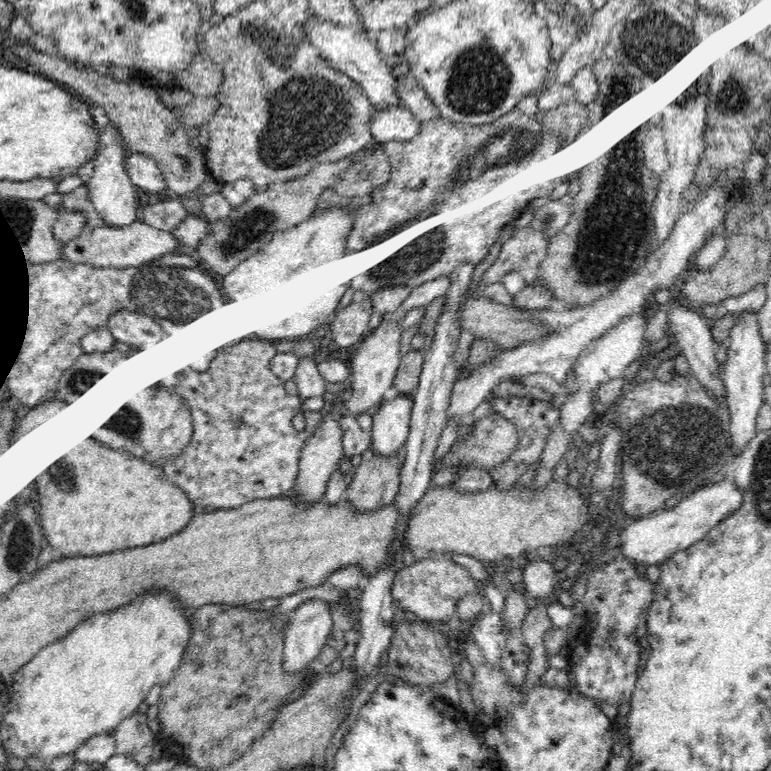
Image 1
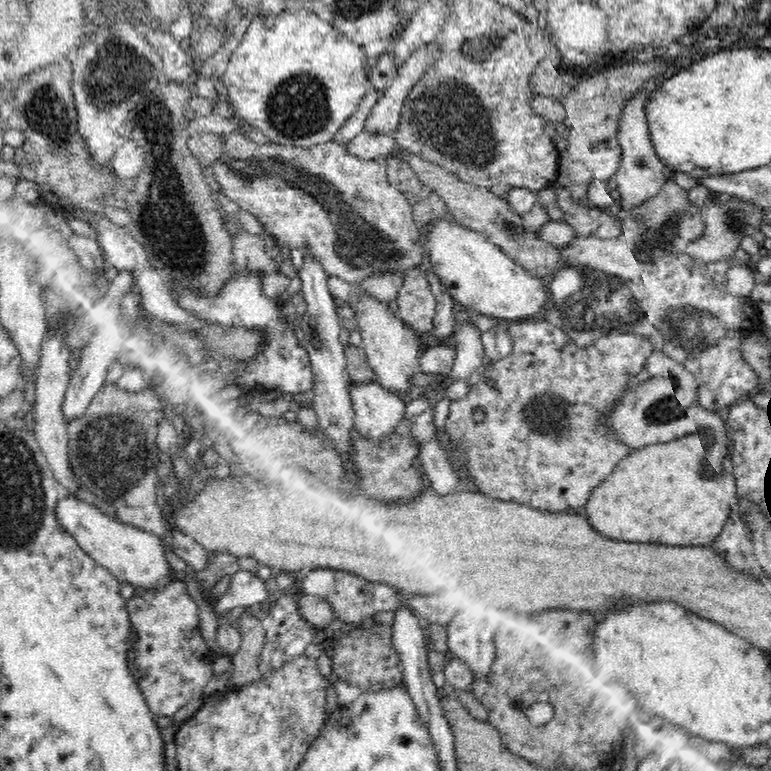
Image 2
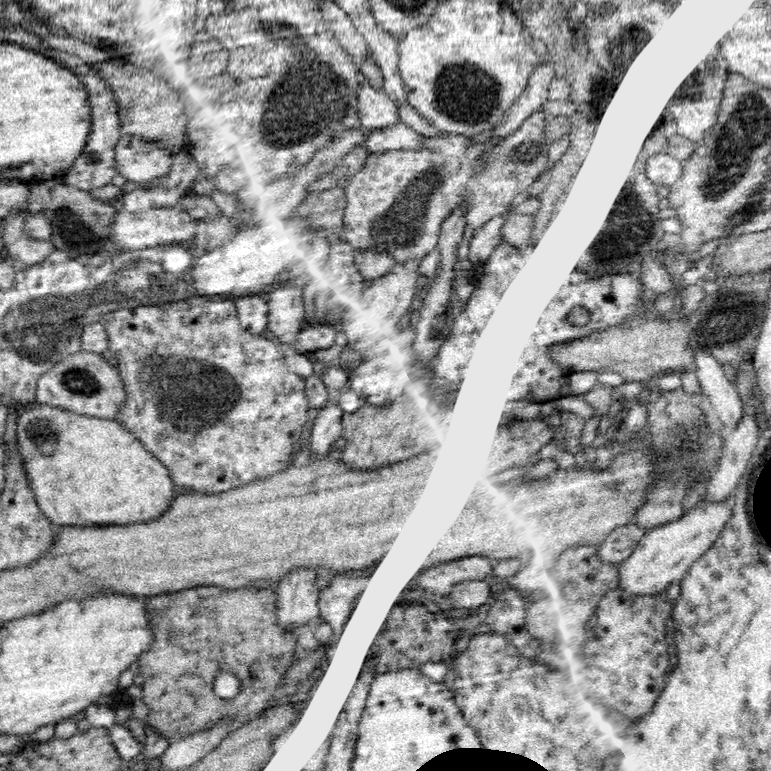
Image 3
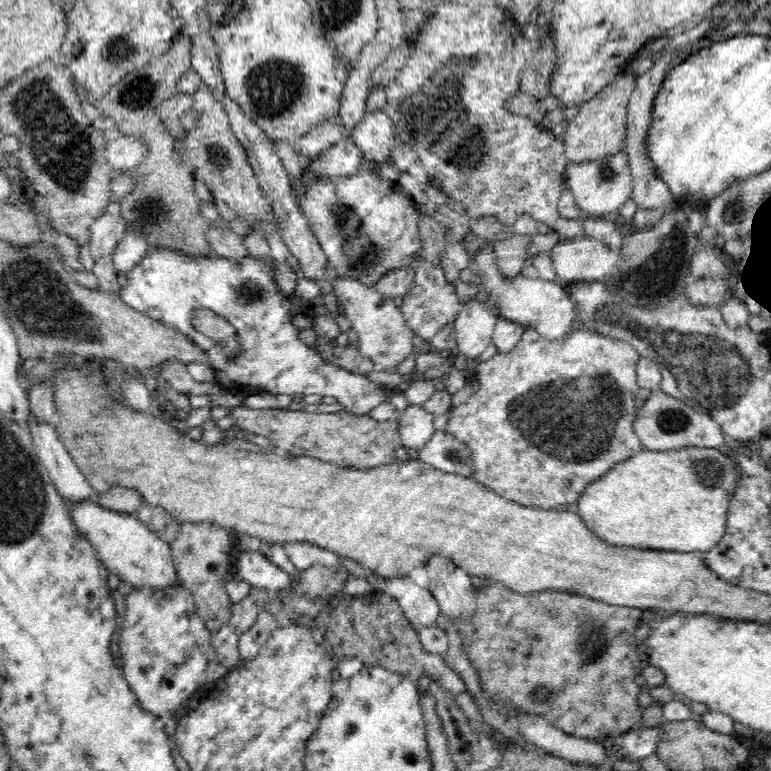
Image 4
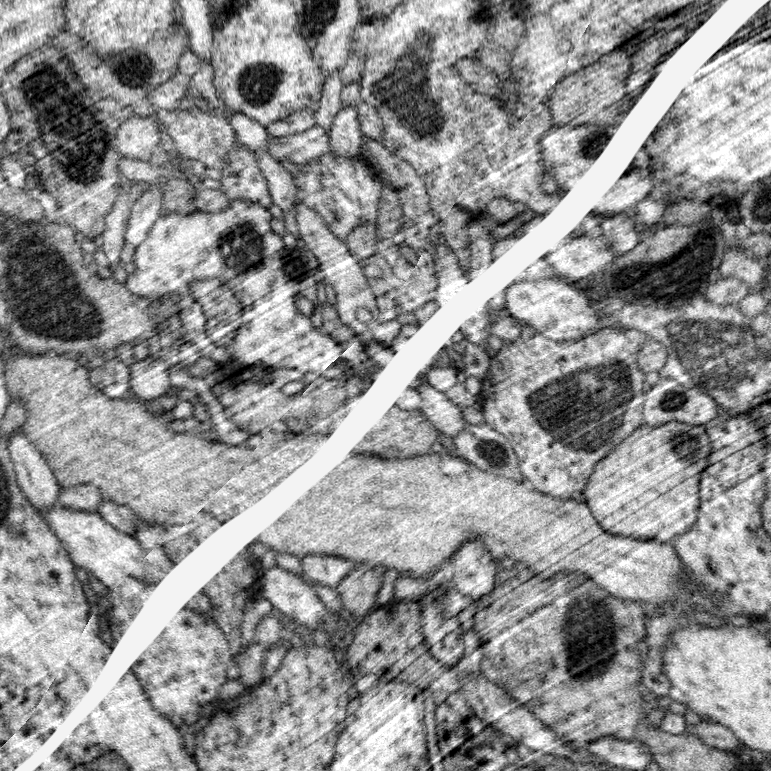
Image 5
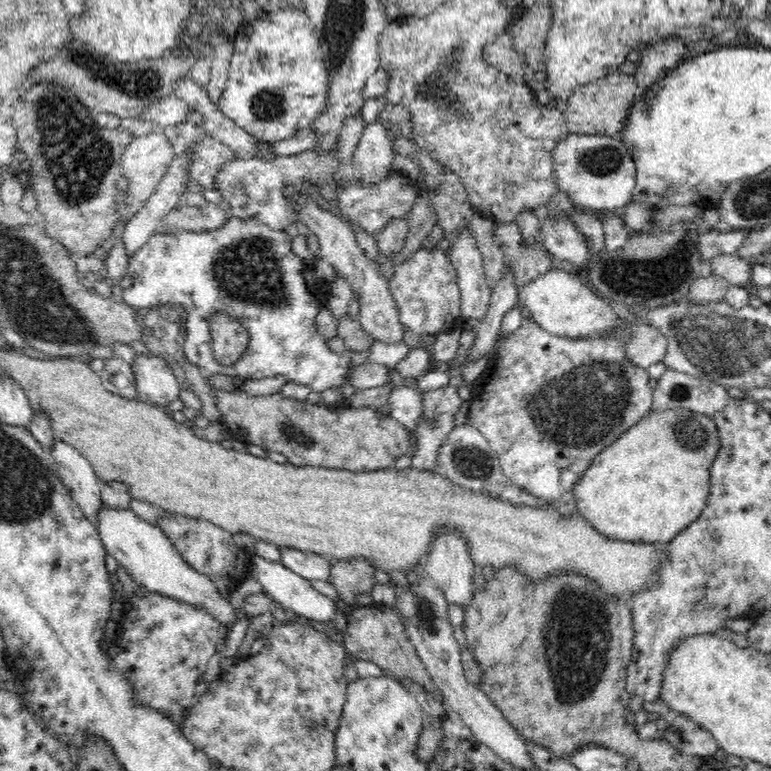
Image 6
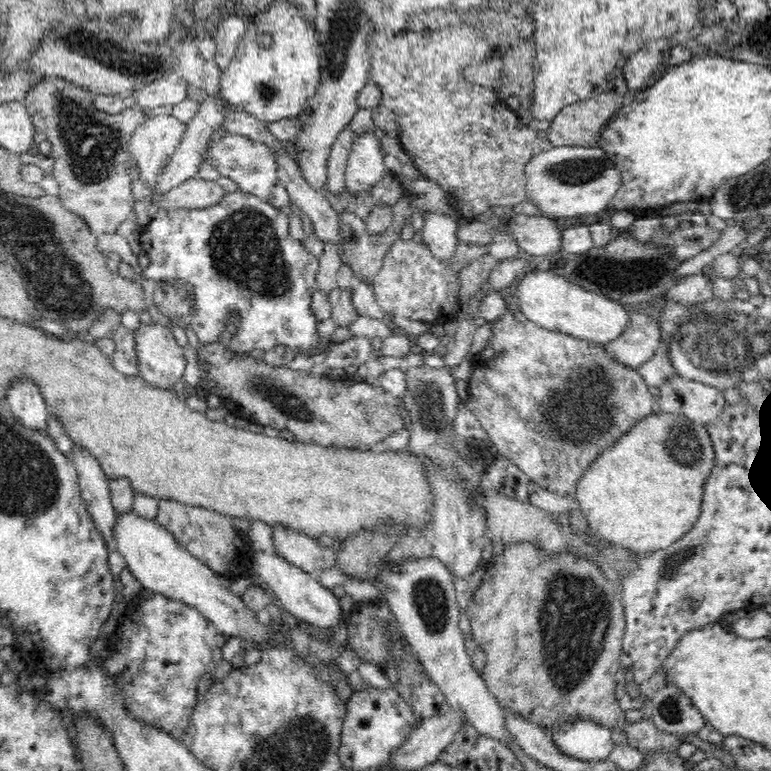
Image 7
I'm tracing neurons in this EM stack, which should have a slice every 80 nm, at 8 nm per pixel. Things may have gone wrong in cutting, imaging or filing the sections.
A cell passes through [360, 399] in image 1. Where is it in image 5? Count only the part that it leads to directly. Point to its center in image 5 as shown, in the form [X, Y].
[346, 275]

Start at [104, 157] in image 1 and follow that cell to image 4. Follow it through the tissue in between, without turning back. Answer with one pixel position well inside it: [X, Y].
[646, 189]

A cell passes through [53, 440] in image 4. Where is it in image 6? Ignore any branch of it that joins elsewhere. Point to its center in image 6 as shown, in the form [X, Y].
[77, 473]

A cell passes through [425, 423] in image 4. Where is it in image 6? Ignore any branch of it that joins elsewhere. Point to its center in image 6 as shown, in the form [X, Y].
[408, 404]

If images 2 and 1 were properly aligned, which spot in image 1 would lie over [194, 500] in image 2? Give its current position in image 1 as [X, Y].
[583, 490]

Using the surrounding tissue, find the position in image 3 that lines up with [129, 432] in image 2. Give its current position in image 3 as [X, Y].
[668, 430]

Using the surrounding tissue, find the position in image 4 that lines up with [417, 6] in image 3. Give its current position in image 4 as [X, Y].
[332, 6]

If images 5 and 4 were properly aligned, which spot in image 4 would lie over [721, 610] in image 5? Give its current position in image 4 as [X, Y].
[732, 610]

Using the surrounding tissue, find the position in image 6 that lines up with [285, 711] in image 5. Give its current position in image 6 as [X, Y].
[280, 677]

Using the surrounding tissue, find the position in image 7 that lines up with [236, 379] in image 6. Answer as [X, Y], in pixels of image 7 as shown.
[239, 356]

